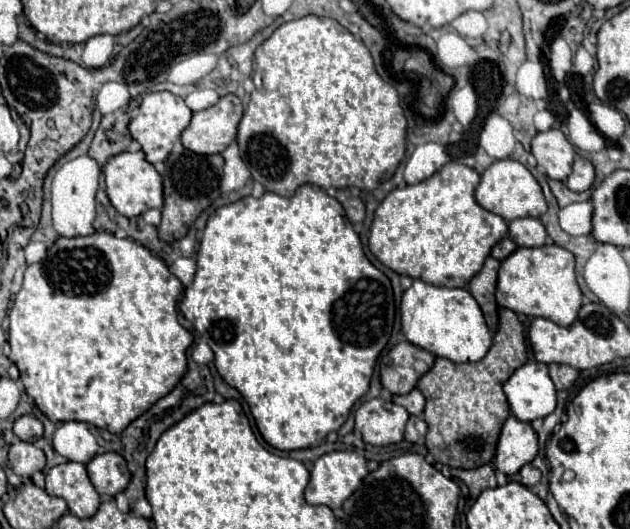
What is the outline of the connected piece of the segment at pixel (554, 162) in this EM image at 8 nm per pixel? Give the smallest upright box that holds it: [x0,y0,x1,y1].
[532,129,574,181]

